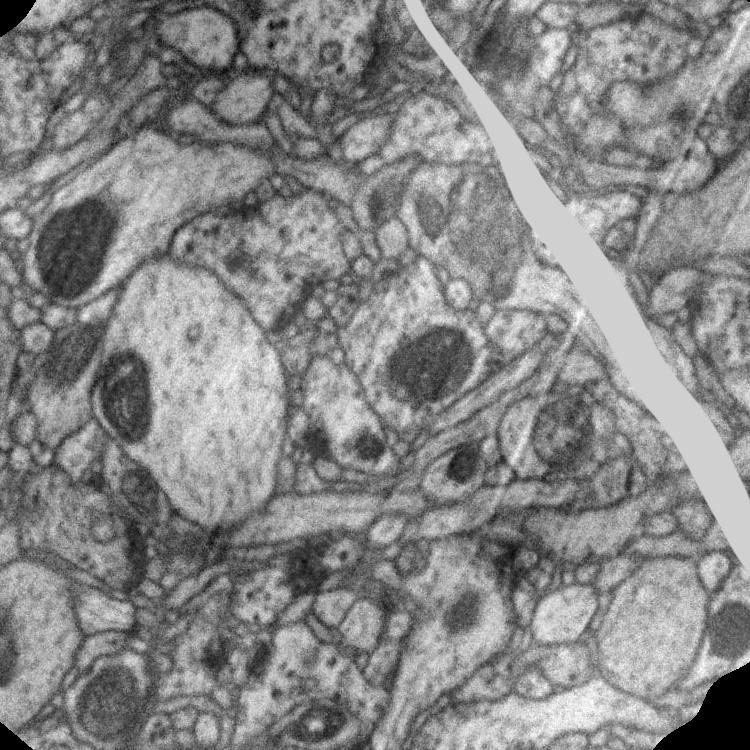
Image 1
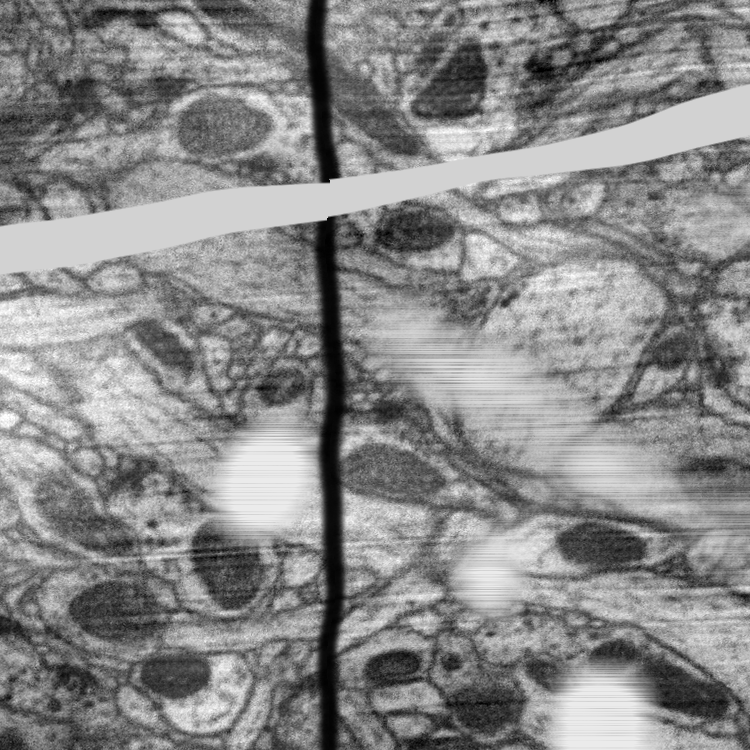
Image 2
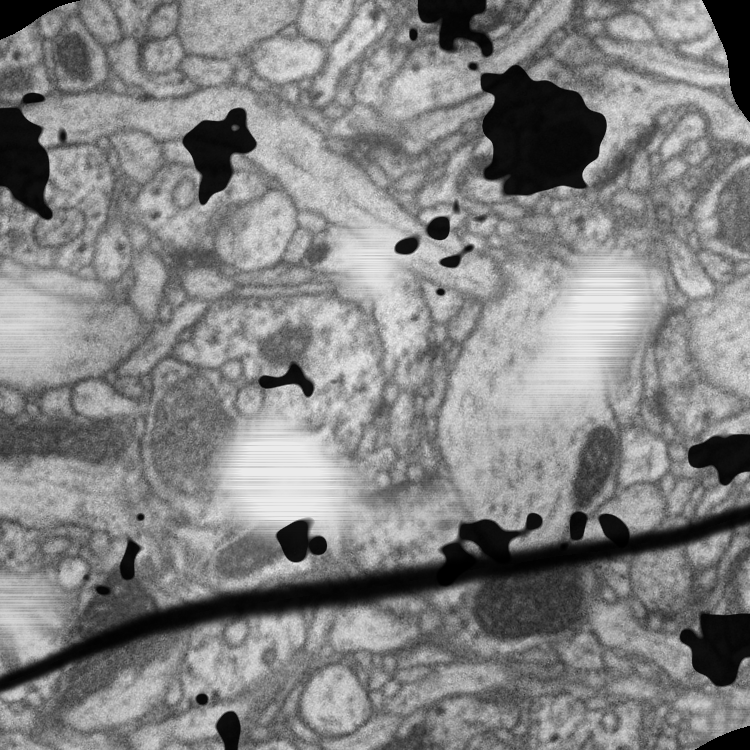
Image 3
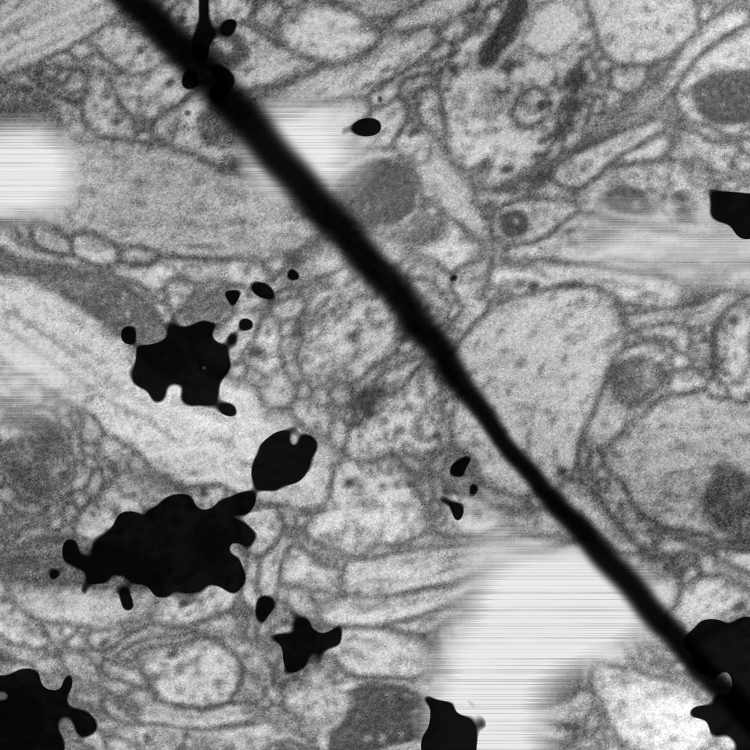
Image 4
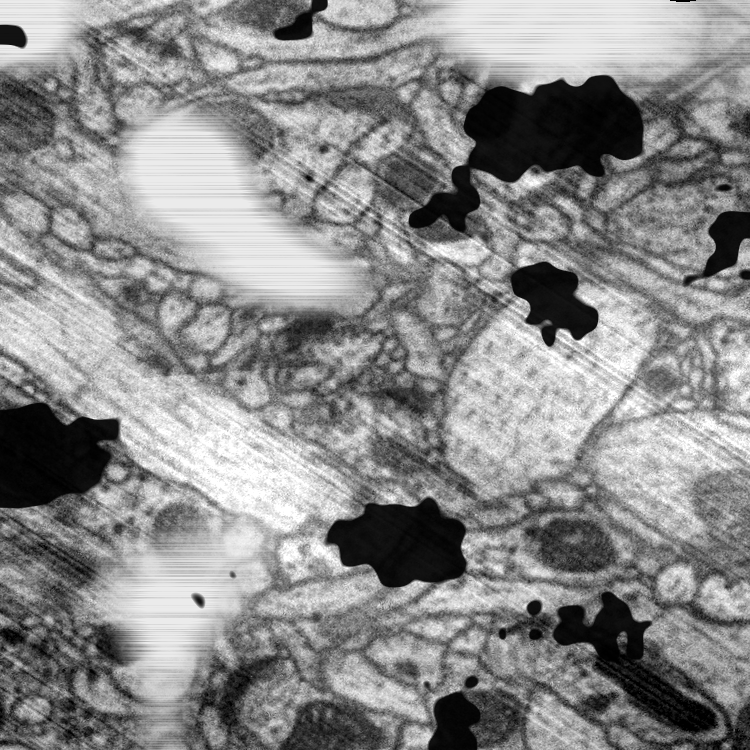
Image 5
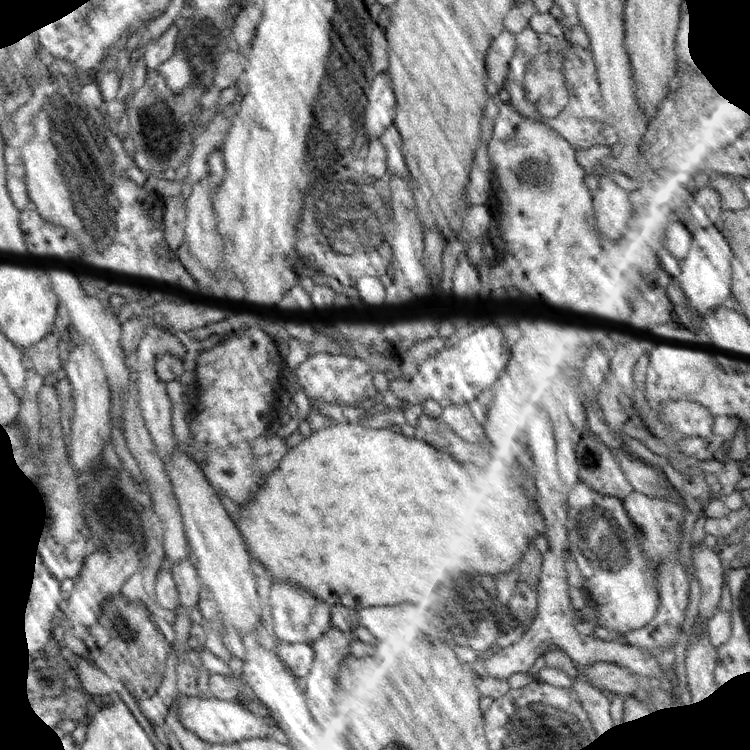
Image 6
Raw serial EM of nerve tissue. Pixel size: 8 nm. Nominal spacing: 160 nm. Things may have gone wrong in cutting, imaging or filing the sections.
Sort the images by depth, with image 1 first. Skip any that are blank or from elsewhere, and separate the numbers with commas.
1, 3, 6, 4, 5, 2

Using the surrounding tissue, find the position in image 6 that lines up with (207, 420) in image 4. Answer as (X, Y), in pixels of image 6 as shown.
(258, 250)

